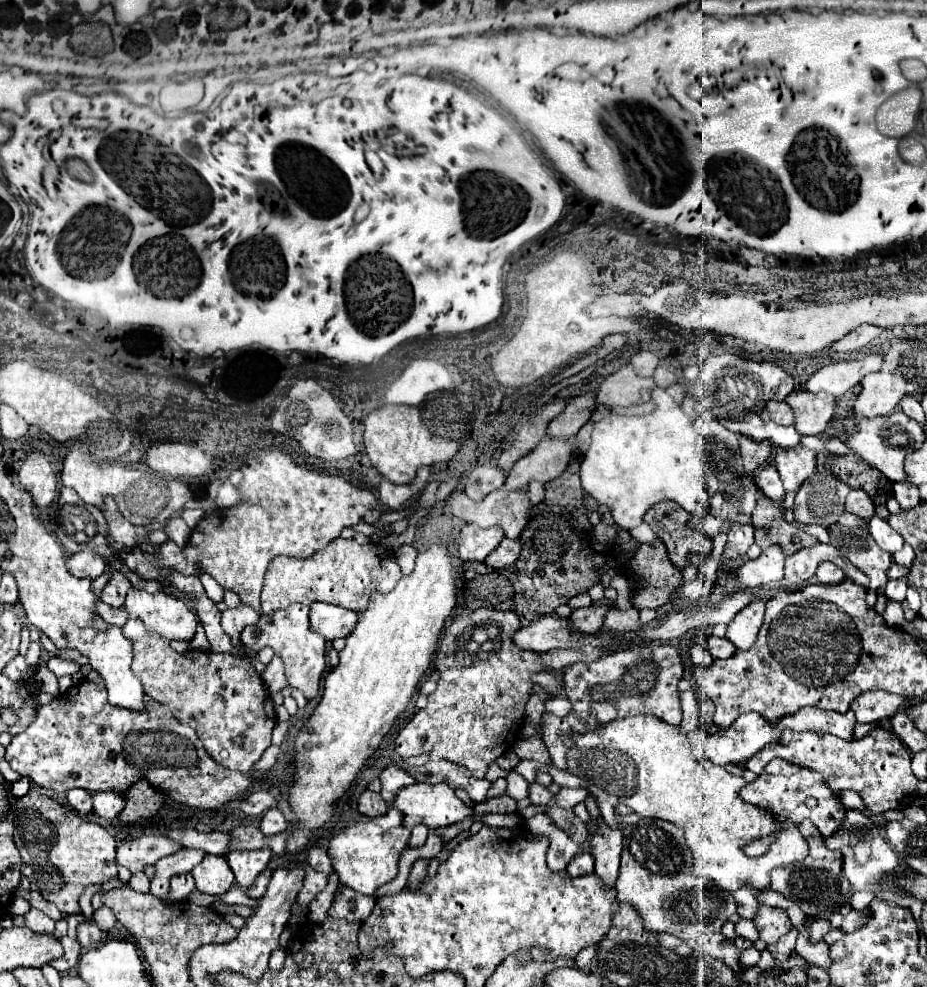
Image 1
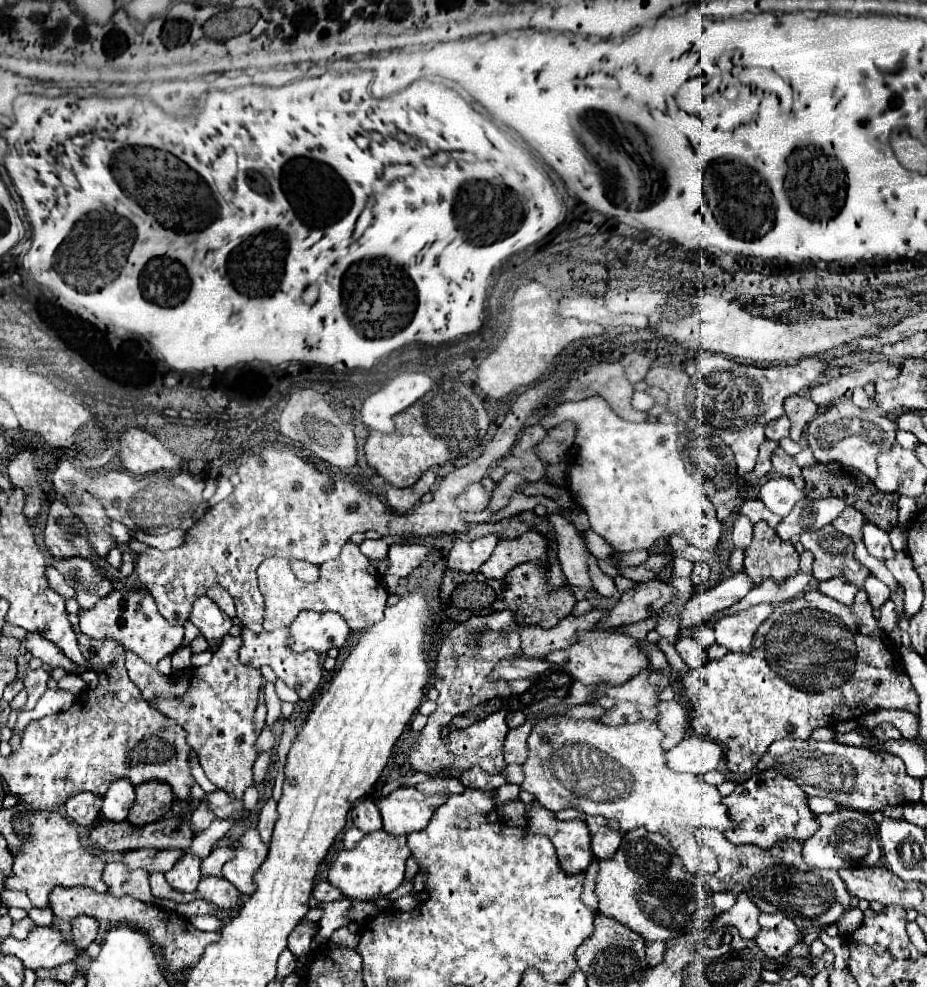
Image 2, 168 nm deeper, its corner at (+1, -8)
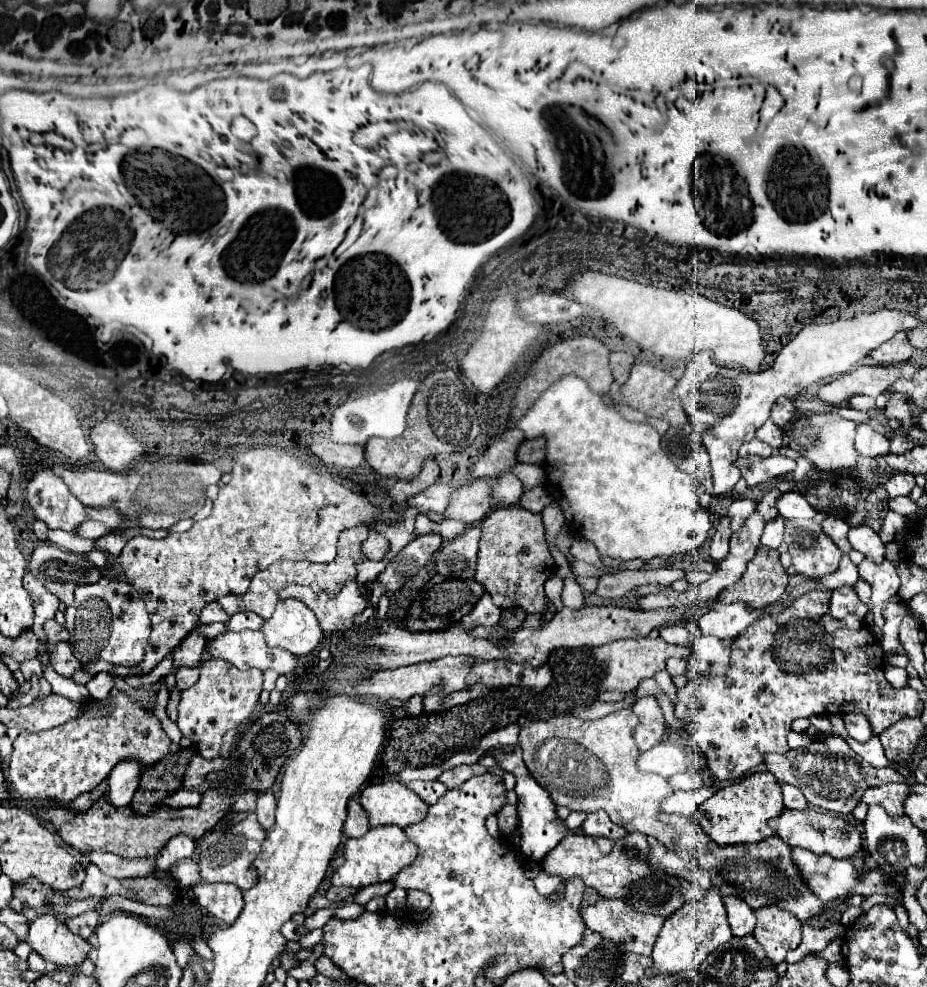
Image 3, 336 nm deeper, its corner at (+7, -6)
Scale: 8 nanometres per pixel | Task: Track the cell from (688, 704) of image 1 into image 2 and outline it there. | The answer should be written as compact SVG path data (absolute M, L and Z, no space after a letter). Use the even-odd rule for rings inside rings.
M660 701L658 703L658 729L664 733L662 749L672 749L678 745L686 735L686 709L680 707L676 701Z

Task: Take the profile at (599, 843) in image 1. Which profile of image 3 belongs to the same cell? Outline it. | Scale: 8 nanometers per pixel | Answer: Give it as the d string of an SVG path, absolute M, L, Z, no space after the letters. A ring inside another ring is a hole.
M596 811L596 813L590 813L586 817L586 821L582 823L582 831L584 835L590 835L590 837L606 837L606 839L620 839L624 837L628 831L616 823L610 821L610 817L604 813L604 811Z

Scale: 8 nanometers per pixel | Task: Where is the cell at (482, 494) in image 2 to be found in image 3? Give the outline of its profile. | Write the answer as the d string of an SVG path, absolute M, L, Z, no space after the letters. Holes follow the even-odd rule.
M434 483L426 491L414 495L412 499L408 499L408 505L416 507L418 513L428 513L428 511L444 513L446 507L448 507L448 503L450 503L450 499L452 499L452 491L456 491L454 485Z

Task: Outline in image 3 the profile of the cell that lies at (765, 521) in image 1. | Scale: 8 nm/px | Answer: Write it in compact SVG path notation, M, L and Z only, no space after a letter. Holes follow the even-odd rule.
M758 547L744 575L736 583L732 583L732 587L726 587L720 593L720 601L722 603L746 601L750 603L750 607L756 609L770 607L782 599L788 581L790 575L780 563L780 553Z

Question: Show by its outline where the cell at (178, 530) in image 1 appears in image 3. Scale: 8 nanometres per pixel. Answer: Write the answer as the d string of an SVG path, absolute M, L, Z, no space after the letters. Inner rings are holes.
M88 519L88 521L84 521L84 523L80 525L78 535L90 537L90 539L98 539L98 537L104 537L104 535L108 535L108 533L112 533L112 531L114 531L114 527L102 523L102 521L96 521L96 519Z

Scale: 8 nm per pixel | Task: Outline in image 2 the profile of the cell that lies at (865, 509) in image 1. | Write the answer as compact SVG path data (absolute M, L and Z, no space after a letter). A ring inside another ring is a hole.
M846 507L842 511L842 515L832 523L840 533L846 533L854 543L858 543L862 539L862 525L864 525L864 517L860 511L856 511L854 507Z

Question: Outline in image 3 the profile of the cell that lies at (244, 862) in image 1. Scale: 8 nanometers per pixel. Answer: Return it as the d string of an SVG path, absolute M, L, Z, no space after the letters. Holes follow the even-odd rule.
M248 813L244 821L238 825L232 825L226 831L212 831L206 833L202 839L196 841L198 847L198 861L200 861L200 873L202 881L206 883L234 883L242 891L250 889L256 883L256 873L250 871L252 861L260 853L260 847L266 839L266 831L260 827L256 813Z

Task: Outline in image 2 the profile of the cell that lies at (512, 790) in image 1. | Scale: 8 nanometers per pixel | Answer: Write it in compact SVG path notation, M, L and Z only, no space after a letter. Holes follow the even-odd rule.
M552 715L548 719L538 721L530 735L528 735L528 747L530 755L524 763L524 783L522 789L530 791L538 803L542 803L550 811L562 811L562 807L574 807L580 813L586 815L606 815L620 823L622 833L636 829L644 825L650 831L662 833L672 847L676 849L676 855L682 859L684 869L692 875L696 875L700 869L706 873L716 873L718 863L716 855L700 847L694 835L684 833L684 827L690 823L690 827L714 827L718 831L726 831L734 827L730 821L730 815L726 813L726 807L722 805L722 797L714 785L704 783L696 775L680 775L672 769L666 769L662 757L664 751L660 747L662 731L656 729L652 721L636 721L636 723L624 723L624 725L606 725L594 719L572 719L564 715Z

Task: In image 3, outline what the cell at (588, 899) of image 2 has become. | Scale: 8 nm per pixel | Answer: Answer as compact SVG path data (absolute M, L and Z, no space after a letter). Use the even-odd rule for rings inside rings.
M586 887L584 891L584 901L580 905L580 917L584 919L586 927L600 933L604 939L610 939L618 945L620 951L632 951L632 953L640 953L640 955L650 955L652 953L652 945L660 933L660 927L664 925L664 919L656 917L656 915L642 915L638 911L634 911L632 907L628 907L626 903L614 903L610 899L604 899L602 895L598 895L598 891L594 887ZM588 897L596 897L596 903L588 903Z

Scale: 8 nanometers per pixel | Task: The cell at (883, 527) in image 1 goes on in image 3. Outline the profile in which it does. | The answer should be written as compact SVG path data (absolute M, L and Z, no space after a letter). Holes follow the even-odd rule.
M852 527L848 531L848 541L852 543L852 547L860 553L864 553L864 557L876 561L876 563L882 563L884 559L884 551L886 551L886 545L882 543L880 535L870 529L870 527Z

